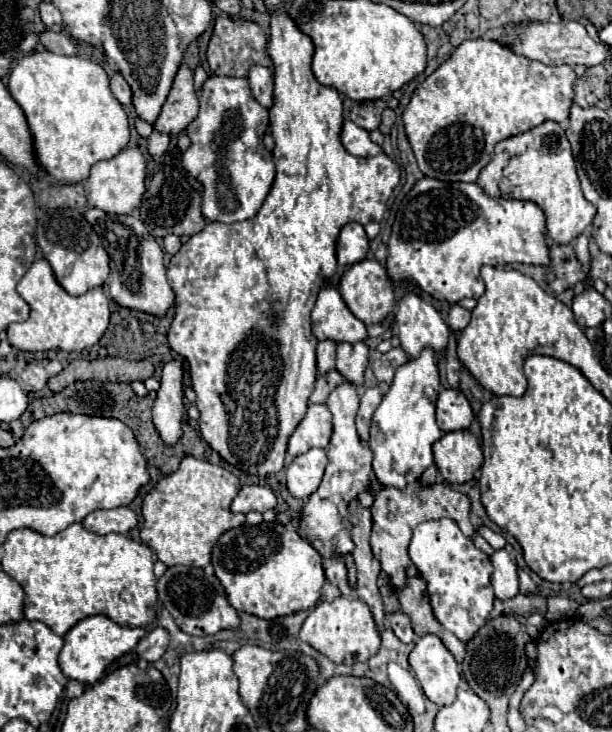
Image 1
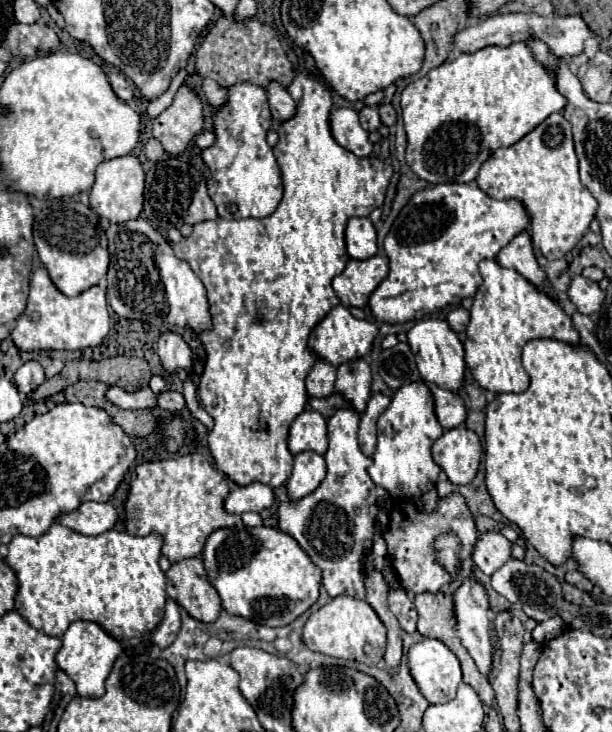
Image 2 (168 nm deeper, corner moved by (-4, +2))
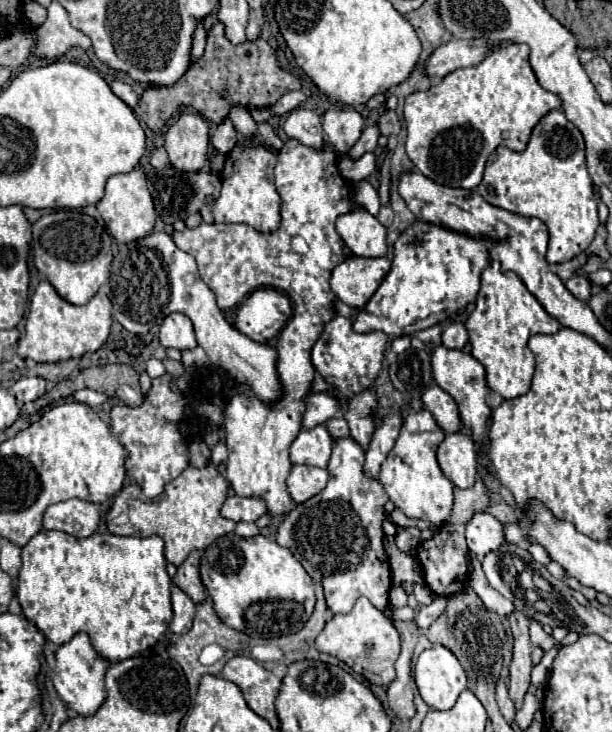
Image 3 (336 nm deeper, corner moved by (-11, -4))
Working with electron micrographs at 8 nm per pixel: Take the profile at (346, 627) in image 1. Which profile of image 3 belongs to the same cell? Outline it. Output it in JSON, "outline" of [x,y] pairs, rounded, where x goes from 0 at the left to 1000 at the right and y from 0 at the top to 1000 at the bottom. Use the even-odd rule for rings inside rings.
{"outline":[[[590,816],[570,837],[544,840],[531,851],[531,859],[521,865],[515,884],[525,892],[538,892],[567,906],[577,917],[596,922],[600,930],[632,936],[645,925],[642,908],[655,889],[655,873],[642,851],[626,840],[626,835],[613,832],[596,816]]]}

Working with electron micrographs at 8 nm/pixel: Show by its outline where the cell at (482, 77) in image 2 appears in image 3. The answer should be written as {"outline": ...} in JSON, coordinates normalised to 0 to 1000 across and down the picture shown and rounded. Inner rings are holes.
{"outline":[[[835,59],[802,70],[783,89],[743,94],[698,124],[662,135],[665,212],[698,245],[730,255],[776,258],[799,212],[815,198],[855,206],[871,173],[913,146],[917,135],[881,116],[864,89],[864,64]]]}

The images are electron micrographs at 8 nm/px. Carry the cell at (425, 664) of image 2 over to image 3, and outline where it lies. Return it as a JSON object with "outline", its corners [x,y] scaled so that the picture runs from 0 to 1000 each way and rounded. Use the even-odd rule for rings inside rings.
{"outline":[[[724,881],[691,889],[678,908],[678,930],[691,958],[704,969],[737,969],[757,941],[763,925],[747,898]]]}

